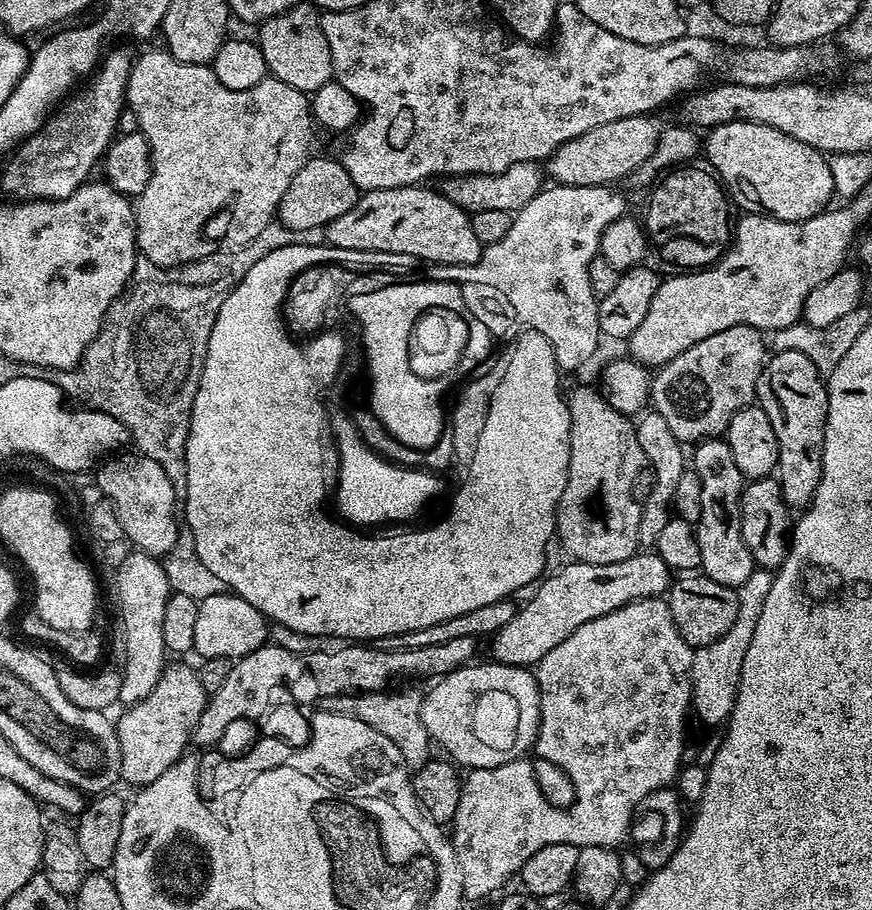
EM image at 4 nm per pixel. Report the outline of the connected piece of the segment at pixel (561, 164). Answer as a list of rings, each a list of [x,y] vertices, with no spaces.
[[[641,114],[622,118],[614,122],[606,122],[602,126],[594,126],[594,130],[586,130],[586,134],[578,134],[578,138],[570,138],[570,142],[562,142],[558,150],[554,150],[546,161],[546,176],[549,181],[566,186],[612,186],[615,180],[629,177],[636,172],[640,166],[659,146],[662,124],[656,121],[657,117],[652,114]]]

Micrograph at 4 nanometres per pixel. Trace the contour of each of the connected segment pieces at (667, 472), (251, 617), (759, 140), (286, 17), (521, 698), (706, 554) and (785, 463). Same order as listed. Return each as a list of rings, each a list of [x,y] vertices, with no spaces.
[[[648,410],[635,421],[636,437],[638,446],[646,453],[646,458],[652,467],[652,489],[644,503],[642,510],[642,522],[638,522],[638,538],[641,545],[655,546],[658,542],[658,533],[666,526],[666,522],[673,519],[674,509],[672,499],[674,498],[674,486],[678,486],[678,478],[686,471],[686,448],[670,431],[666,418],[655,410]]]
[[[216,590],[213,596],[201,599],[198,603],[198,619],[194,626],[194,646],[192,652],[197,657],[230,658],[233,662],[242,659],[246,654],[258,650],[269,643],[268,628],[270,621],[258,609],[250,606],[241,596],[227,590]]]
[[[730,122],[729,124],[723,124],[711,129],[707,133],[707,136],[708,141],[705,139],[702,144],[703,155],[708,155],[709,161],[707,160],[707,163],[710,165],[712,171],[719,176],[721,184],[724,185],[733,205],[737,209],[744,208],[740,210],[748,214],[773,216],[775,220],[809,220],[817,216],[820,212],[825,211],[833,203],[834,189],[832,187],[830,166],[828,165],[825,153],[820,152],[814,146],[806,146],[806,142],[798,142],[798,138],[790,138],[790,134],[782,134],[782,130],[774,130],[774,126],[762,126],[754,122]]]
[[[298,2],[259,25],[258,43],[271,79],[286,82],[286,86],[294,86],[294,90],[305,94],[314,93],[330,83],[333,79],[330,42],[326,42],[326,34],[322,34],[320,18],[315,3]]]
[[[473,662],[456,668],[450,674],[439,677],[432,689],[423,693],[420,717],[429,737],[436,740],[449,752],[457,765],[465,769],[493,768],[511,760],[521,759],[524,752],[533,747],[540,729],[540,691],[535,675],[527,667],[519,668],[509,664]]]
[[[727,439],[702,440],[693,448],[696,449],[690,452],[690,468],[702,482],[702,510],[694,522],[700,555],[699,571],[714,582],[722,582],[722,586],[738,589],[754,570],[752,555],[750,550],[746,550],[746,542],[742,538],[740,517],[746,481],[734,462],[734,454],[730,454]]]
[[[776,352],[767,357],[762,374],[758,378],[756,400],[766,410],[766,418],[774,425],[778,437],[778,462],[776,472],[782,490],[782,498],[789,509],[804,510],[818,490],[822,474],[824,431],[828,417],[828,385],[814,362],[801,352]]]

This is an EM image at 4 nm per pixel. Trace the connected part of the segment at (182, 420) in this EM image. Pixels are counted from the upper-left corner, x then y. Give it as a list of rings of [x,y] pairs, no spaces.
[[[273,222],[249,244],[223,253],[224,280],[216,280],[213,284],[148,284],[145,288],[133,287],[125,291],[124,295],[119,296],[110,306],[100,333],[96,335],[94,342],[90,342],[80,363],[66,372],[56,372],[52,379],[65,397],[72,399],[73,396],[76,399],[73,401],[77,405],[93,412],[110,414],[110,418],[121,420],[130,433],[131,443],[133,445],[136,443],[135,451],[139,455],[168,462],[172,456],[171,448],[183,449],[185,442],[188,441],[188,427],[194,398],[200,389],[206,350],[210,342],[210,330],[214,330],[214,322],[218,318],[218,310],[222,310],[225,296],[236,289],[242,278],[246,278],[250,266],[266,258],[270,250],[278,250],[291,244],[323,244],[325,240],[324,228],[290,230],[282,223]]]

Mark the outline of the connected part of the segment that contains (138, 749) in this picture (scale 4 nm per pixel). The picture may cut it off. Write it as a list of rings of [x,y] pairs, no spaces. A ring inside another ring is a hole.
[[[169,663],[150,695],[137,704],[127,705],[120,720],[115,721],[118,746],[122,750],[120,780],[143,786],[154,782],[154,778],[162,778],[162,774],[185,755],[187,748],[184,747],[192,740],[192,732],[198,718],[202,718],[208,697],[209,693],[202,690],[195,667]]]

